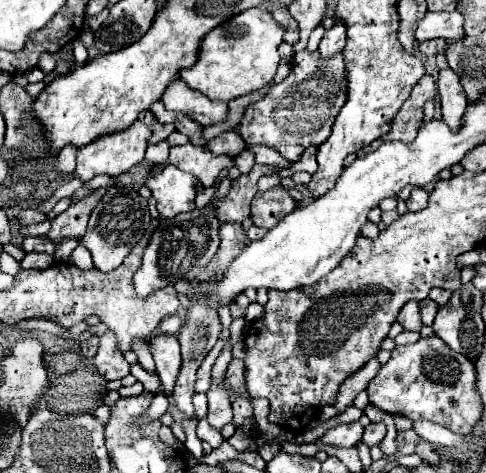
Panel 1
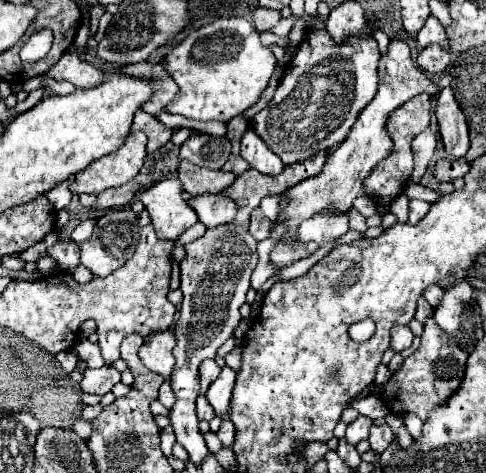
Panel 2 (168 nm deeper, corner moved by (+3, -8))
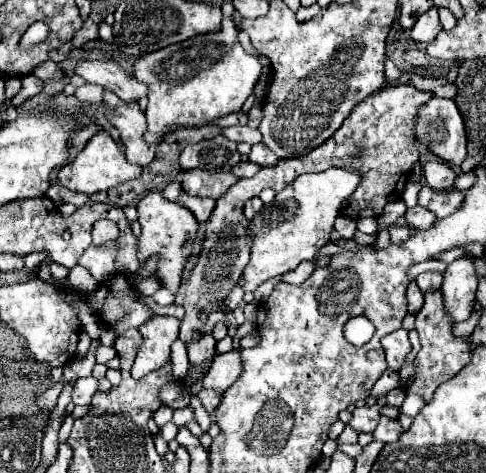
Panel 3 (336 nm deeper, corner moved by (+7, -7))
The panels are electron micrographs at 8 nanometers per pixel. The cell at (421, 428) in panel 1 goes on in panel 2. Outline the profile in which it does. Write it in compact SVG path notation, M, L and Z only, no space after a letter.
M405 416L405 426L407 426L407 432L413 436L413 440L419 440L421 438L423 422L417 420L417 416Z

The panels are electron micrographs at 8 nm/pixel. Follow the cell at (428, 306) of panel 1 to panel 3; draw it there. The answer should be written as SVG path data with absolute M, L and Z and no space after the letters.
M411 281L409 287L407 287L407 309L409 309L409 313L411 313L411 315L417 313L417 309L419 309L421 303L423 303L423 293L421 293L421 289L417 287L417 283Z

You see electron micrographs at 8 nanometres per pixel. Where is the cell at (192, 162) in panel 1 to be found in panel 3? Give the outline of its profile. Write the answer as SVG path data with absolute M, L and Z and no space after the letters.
M187 171L181 177L181 185L189 195L199 197L213 197L219 199L225 195L225 191L237 183L237 177L233 173L209 173L209 171Z

